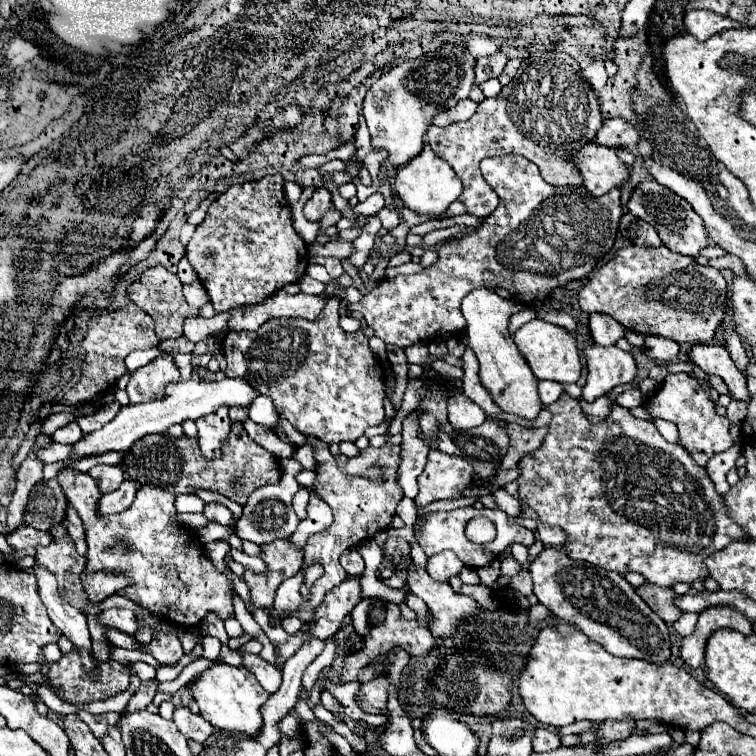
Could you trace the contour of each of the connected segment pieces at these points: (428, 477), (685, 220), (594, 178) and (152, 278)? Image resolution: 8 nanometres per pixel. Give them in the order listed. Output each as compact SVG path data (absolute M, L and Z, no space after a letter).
M432 448L418 484L420 492L414 500L416 506L426 506L436 500L460 498L472 484L472 464L460 456L448 456Z
M654 180L640 182L632 190L632 196L630 196L626 208L628 208L630 214L634 214L634 216L646 220L648 224L652 224L658 230L662 244L668 246L672 252L678 252L678 254L686 254L686 256L696 258L698 252L710 244L710 236L708 236L708 232L704 228L704 222L692 210L692 206L684 198L672 194L668 188L656 184Z
M588 142L584 148L568 156L584 178L584 188L594 196L604 196L614 186L622 186L628 178L628 168L618 160L612 148Z
M156 266L156 268L148 268L144 270L144 274L140 276L140 280L136 280L130 290L128 290L128 298L140 306L148 316L152 316L154 320L154 330L156 336L160 336L160 340L166 338L178 338L182 336L182 322L190 316L198 316L200 310L192 308L184 294L182 294L182 282L178 280L176 274L168 272L164 266Z

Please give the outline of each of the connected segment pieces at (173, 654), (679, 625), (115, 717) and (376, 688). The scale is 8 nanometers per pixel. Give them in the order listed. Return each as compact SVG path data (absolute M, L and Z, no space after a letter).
M176 628L172 632L156 634L148 644L140 644L140 648L152 654L162 664L176 664L184 656Z
M684 614L680 620L676 620L676 622L672 624L672 628L674 628L680 636L688 636L688 634L692 634L692 632L694 632L696 620L698 620L698 616L696 616L696 614Z
M78 710L78 716L80 716L80 720L84 720L84 722L90 726L90 730L92 730L92 734L94 734L96 738L104 736L106 730L114 728L114 726L118 724L118 720L120 720L120 714L116 714L116 712L108 712L108 714L98 714L98 716L94 716L94 714L90 714L90 712Z
M380 676L368 684L360 684L358 706L368 714L386 714L388 700L388 678Z

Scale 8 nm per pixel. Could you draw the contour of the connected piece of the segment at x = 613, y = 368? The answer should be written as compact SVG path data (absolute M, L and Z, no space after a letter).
M586 346L584 356L588 378L586 386L582 388L582 398L586 402L596 400L598 396L620 384L632 382L636 376L636 364L632 354L620 350L618 346Z

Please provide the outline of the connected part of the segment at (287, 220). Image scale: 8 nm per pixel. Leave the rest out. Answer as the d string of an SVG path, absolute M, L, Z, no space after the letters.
M270 174L254 182L230 186L218 200L210 204L204 222L196 226L194 236L186 246L186 258L196 270L200 282L204 284L216 312L262 302L288 282L300 280L308 266L308 250L304 240L296 234L292 226L290 204L284 196L284 176Z

